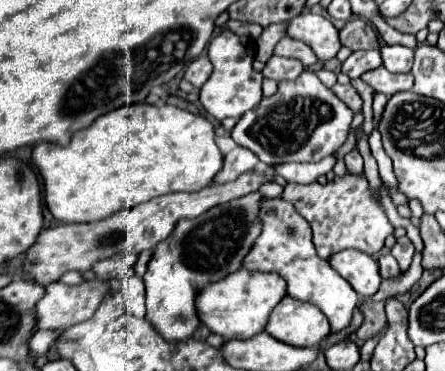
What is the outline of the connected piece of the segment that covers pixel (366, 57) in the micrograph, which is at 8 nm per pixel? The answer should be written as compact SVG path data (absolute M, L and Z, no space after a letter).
M357 50L341 66L341 72L349 78L361 78L363 72L375 70L383 64L379 50Z

